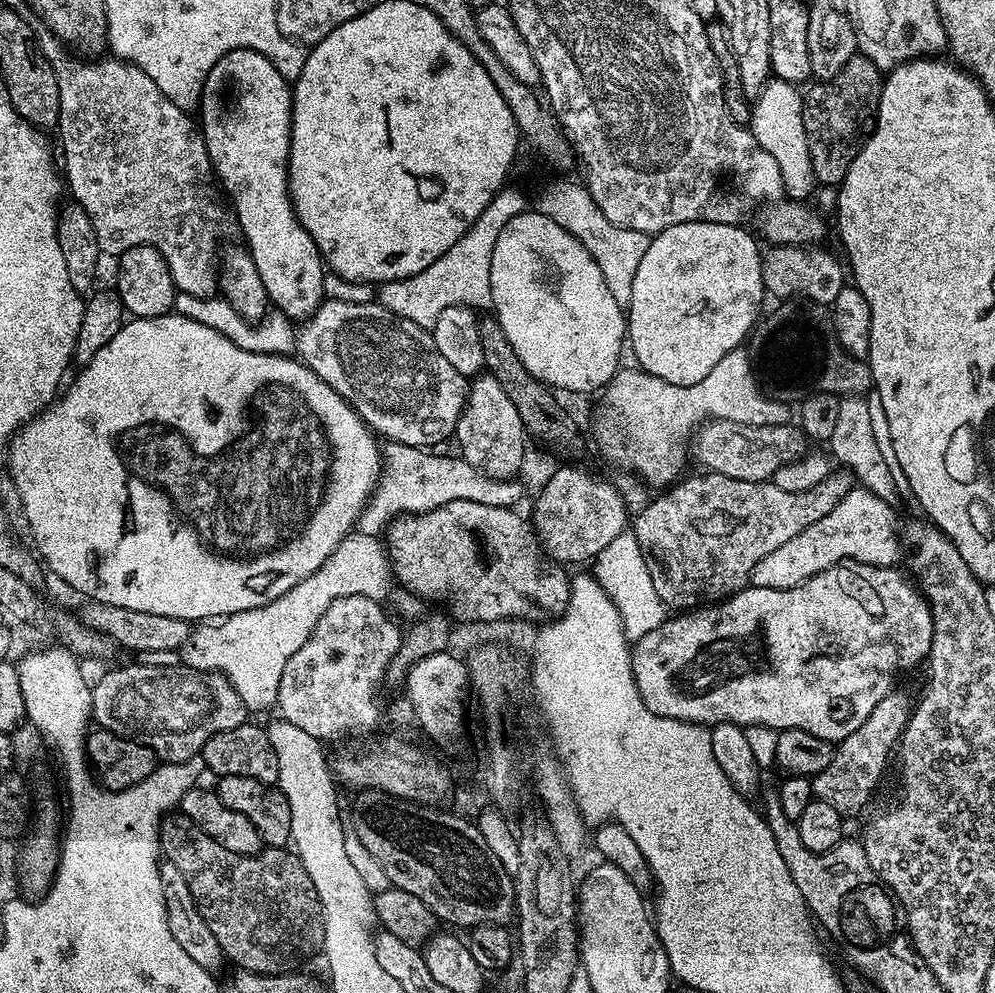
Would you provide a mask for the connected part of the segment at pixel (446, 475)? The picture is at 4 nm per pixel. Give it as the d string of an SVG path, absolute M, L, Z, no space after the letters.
M385 443L382 448L382 473L374 498L384 508L401 504L408 514L429 512L446 506L446 502L469 500L495 508L512 508L520 500L524 488L516 478L497 478L476 471L463 458L443 460L431 451L405 444Z

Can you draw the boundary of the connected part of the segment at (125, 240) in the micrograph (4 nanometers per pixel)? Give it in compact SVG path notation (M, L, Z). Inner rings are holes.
M44 26L36 32L36 45L41 54L48 59L54 70L54 78L58 82L60 91L60 119L58 121L58 133L60 132L60 148L64 151L64 164L62 160L62 172L66 177L66 184L72 187L71 199L82 206L82 210L90 218L94 226L96 244L105 257L119 258L123 252L134 246L149 244L154 246L166 258L166 266L170 266L170 274L176 283L177 292L194 294L195 296L211 296L218 288L218 251L216 243L220 240L220 227L224 224L224 208L220 205L221 189L214 179L214 169L208 151L204 145L204 138L201 129L191 120L185 109L179 108L174 101L166 98L154 82L144 73L137 64L124 60L96 60L100 58L80 58L75 60L71 56L63 40L59 40L51 28Z

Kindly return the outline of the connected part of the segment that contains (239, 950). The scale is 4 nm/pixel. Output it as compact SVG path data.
M183 812L178 814L167 814L160 822L160 851L163 859L178 866L178 870L186 878L186 886L190 886L190 894L194 898L197 908L199 908L202 918L206 922L206 926L210 926L210 934L214 934L214 938L218 938L218 946L225 954L229 961L236 963L237 969L246 972L257 972L263 976L283 976L291 973L299 966L303 960L308 960L312 955L319 953L324 946L324 911L322 910L322 902L318 898L318 890L314 886L314 882L310 882L310 874L306 874L306 866L302 866L299 856L295 851L289 850L287 847L269 848L265 847L259 856L243 856L242 854L234 854L234 850L226 850L226 846L222 846L218 842L214 842L214 838L210 838L202 831L197 824L190 822L190 818L186 818Z

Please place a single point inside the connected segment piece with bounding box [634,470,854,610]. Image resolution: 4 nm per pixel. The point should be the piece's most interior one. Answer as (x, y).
(701, 539)

